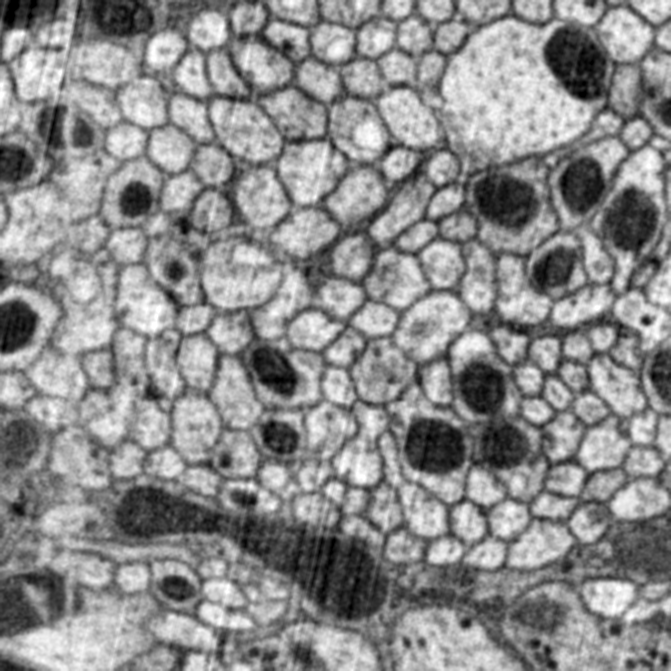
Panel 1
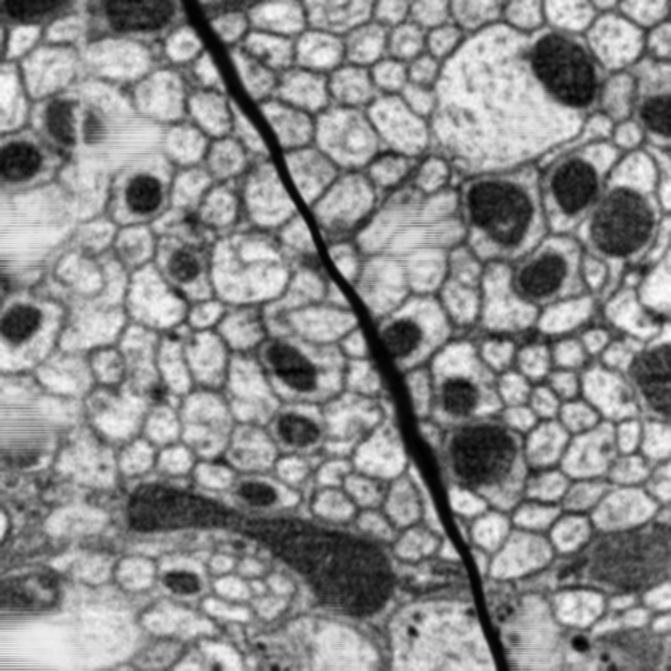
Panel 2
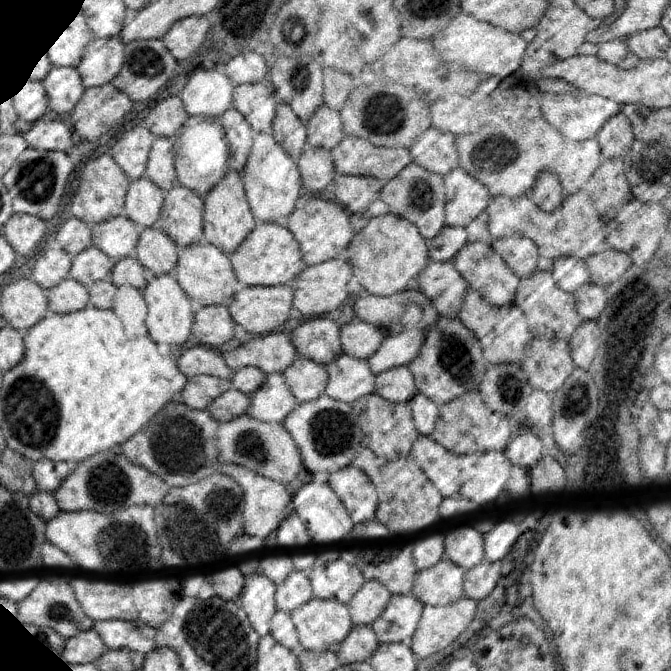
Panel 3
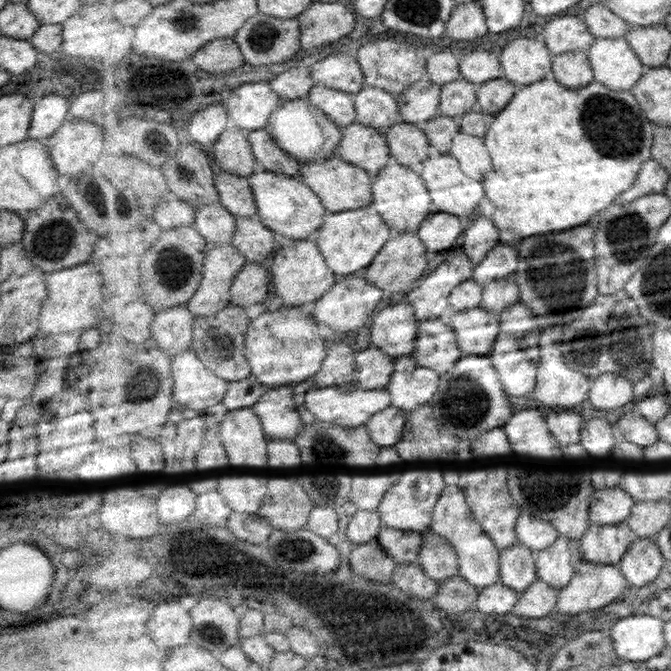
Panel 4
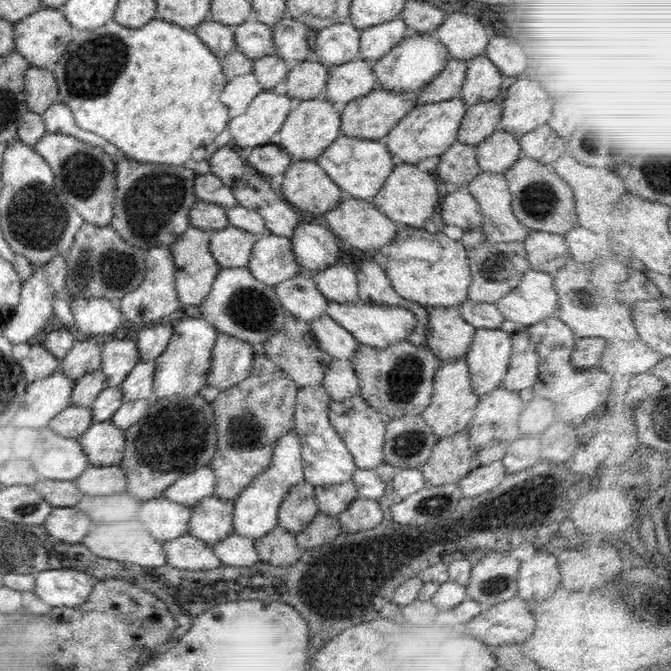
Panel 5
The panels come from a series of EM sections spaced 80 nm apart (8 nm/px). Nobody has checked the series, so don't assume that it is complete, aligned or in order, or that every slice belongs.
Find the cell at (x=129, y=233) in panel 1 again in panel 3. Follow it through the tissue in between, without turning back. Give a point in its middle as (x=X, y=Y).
(x=434, y=151)

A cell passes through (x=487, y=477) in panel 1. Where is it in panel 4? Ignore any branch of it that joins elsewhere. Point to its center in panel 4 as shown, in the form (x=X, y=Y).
(x=539, y=535)

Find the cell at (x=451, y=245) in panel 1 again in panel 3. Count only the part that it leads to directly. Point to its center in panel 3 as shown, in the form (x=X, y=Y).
(x=273, y=401)

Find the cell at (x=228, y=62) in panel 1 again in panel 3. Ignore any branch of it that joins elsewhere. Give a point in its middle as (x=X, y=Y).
(x=239, y=137)

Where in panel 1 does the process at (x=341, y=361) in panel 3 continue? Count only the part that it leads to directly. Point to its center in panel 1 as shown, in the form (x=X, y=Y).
(x=376, y=320)

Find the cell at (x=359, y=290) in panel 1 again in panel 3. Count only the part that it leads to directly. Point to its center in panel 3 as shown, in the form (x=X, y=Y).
(x=358, y=340)

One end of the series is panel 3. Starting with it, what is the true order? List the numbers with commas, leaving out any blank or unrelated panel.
3, 4, 5, 2, 1

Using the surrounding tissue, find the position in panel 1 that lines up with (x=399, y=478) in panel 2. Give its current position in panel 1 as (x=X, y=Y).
(x=378, y=488)

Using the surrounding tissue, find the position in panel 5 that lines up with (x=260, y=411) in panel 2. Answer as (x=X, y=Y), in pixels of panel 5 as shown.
(x=442, y=420)

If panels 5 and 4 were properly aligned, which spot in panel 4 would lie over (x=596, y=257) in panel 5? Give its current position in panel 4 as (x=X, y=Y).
(x=125, y=330)

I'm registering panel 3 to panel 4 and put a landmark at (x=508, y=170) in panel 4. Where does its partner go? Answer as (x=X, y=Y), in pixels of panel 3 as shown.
(x=121, y=347)

